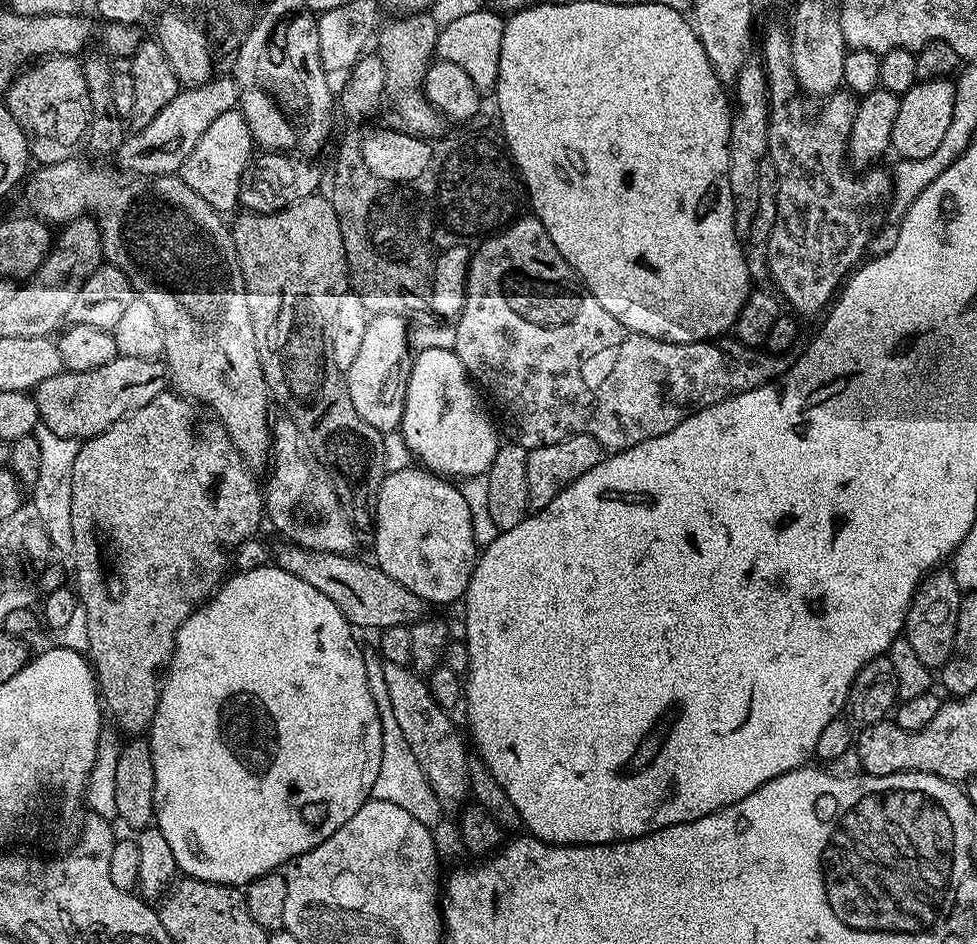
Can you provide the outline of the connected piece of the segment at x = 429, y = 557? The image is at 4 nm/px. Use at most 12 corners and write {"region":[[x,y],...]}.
{"region":[[423,466],[374,497],[376,567],[457,603],[478,555],[470,506]]}

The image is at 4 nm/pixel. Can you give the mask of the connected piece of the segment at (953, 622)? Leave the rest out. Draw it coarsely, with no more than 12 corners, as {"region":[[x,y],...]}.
{"region":[[944,566],[912,596],[903,635],[928,668],[953,654],[961,599]]}

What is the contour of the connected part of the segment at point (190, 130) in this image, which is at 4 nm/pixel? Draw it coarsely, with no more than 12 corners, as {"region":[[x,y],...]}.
{"region":[[228,74],[184,88],[125,135],[115,167],[179,173],[218,114],[237,107]]}

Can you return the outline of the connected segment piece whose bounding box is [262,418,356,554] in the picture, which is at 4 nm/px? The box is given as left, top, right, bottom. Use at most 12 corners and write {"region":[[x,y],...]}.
{"region":[[292,420],[272,424],[269,520],[307,552],[356,532]]}

